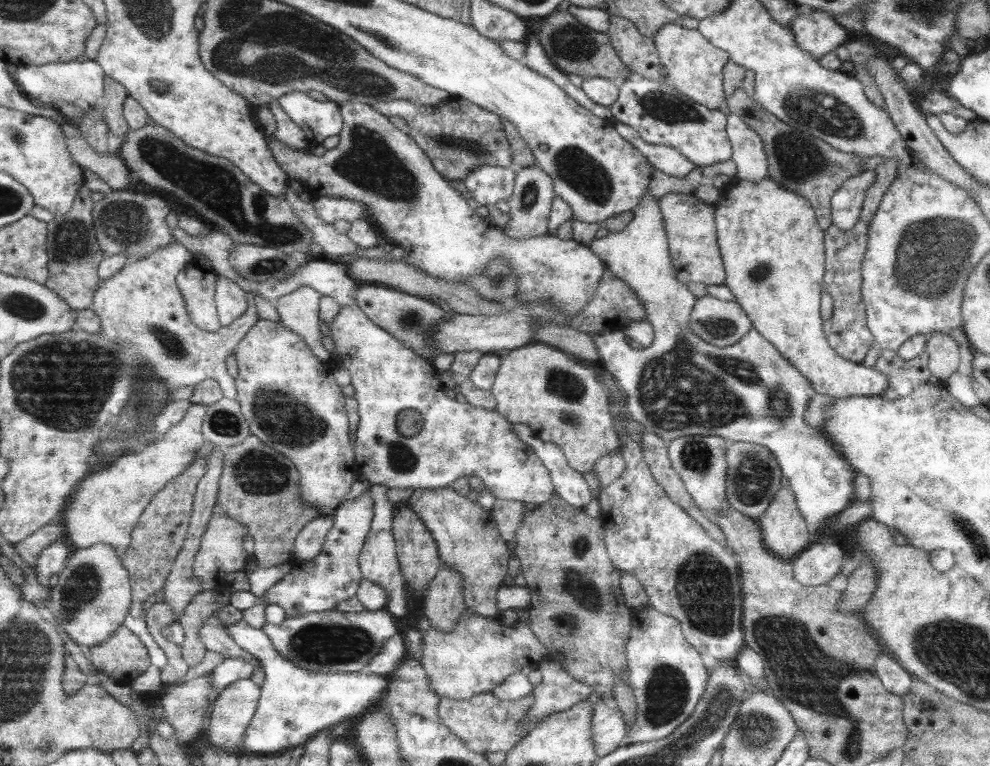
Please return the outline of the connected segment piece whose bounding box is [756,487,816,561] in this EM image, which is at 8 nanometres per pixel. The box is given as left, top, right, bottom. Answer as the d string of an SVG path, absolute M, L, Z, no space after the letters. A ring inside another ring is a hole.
M782 487L770 501L765 513L756 518L763 543L770 552L790 561L802 549L816 542L798 510L794 493Z

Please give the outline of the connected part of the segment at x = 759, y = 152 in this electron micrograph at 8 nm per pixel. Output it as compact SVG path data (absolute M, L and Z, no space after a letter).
M738 115L728 116L727 137L737 166L736 178L757 183L769 176L762 139Z

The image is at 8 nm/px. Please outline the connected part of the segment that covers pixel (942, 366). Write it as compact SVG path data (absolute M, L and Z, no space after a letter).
M932 333L927 337L925 351L929 354L930 372L941 381L958 371L960 347L958 342L945 333Z

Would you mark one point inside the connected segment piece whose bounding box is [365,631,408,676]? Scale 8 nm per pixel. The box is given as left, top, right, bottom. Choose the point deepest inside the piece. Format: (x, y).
(394, 649)

